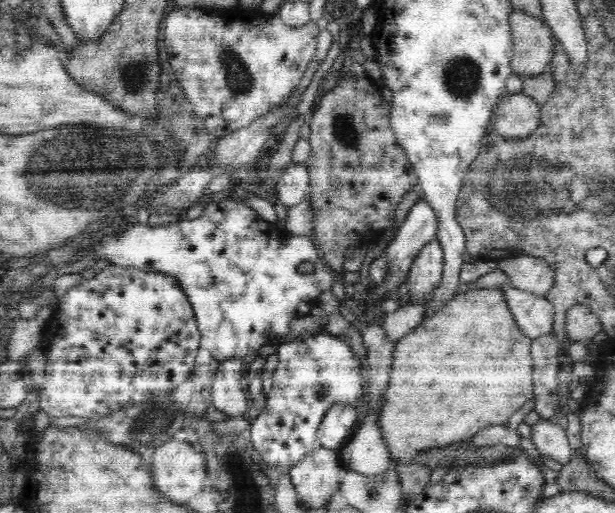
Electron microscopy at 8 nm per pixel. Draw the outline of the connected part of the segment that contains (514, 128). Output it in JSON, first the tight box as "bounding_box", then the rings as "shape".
{"bounding_box":[493,92,541,140],"shape":[[[524,92],[509,95],[494,108],[493,132],[505,140],[530,136],[541,122],[540,106]]]}

